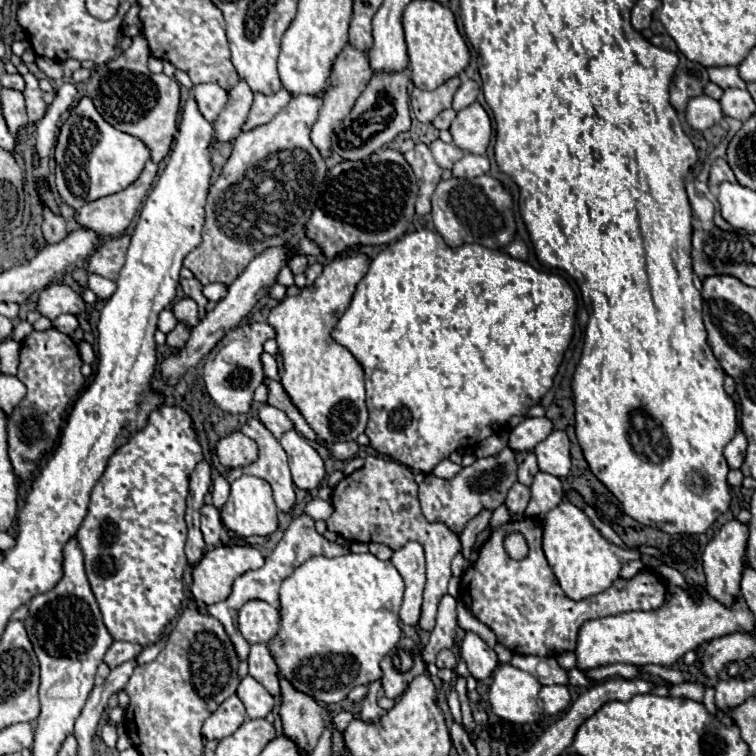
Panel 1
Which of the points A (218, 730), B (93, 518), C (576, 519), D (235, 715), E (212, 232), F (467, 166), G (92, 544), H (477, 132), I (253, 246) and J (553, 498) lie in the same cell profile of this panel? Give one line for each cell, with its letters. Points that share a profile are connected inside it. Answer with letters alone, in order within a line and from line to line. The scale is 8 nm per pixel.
A D
B G
C
E I
F
H
J

